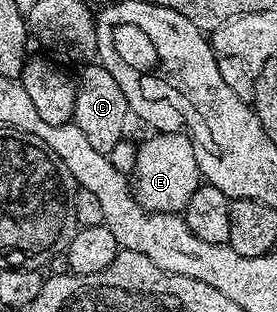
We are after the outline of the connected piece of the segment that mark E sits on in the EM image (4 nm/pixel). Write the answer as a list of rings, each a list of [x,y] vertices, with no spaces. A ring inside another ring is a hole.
[[[158,132],[150,135],[143,143],[139,142],[135,151],[136,162],[133,169],[133,193],[136,200],[145,207],[158,214],[179,214],[187,209],[193,192],[201,185],[201,175],[197,156],[193,152],[193,144],[186,134],[160,134]]]

